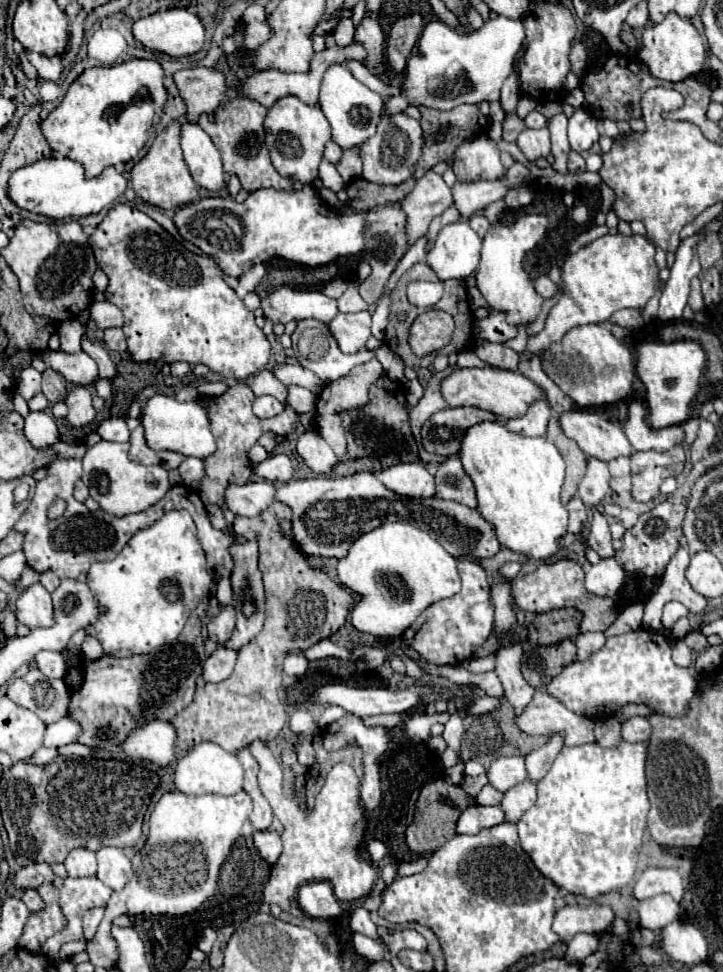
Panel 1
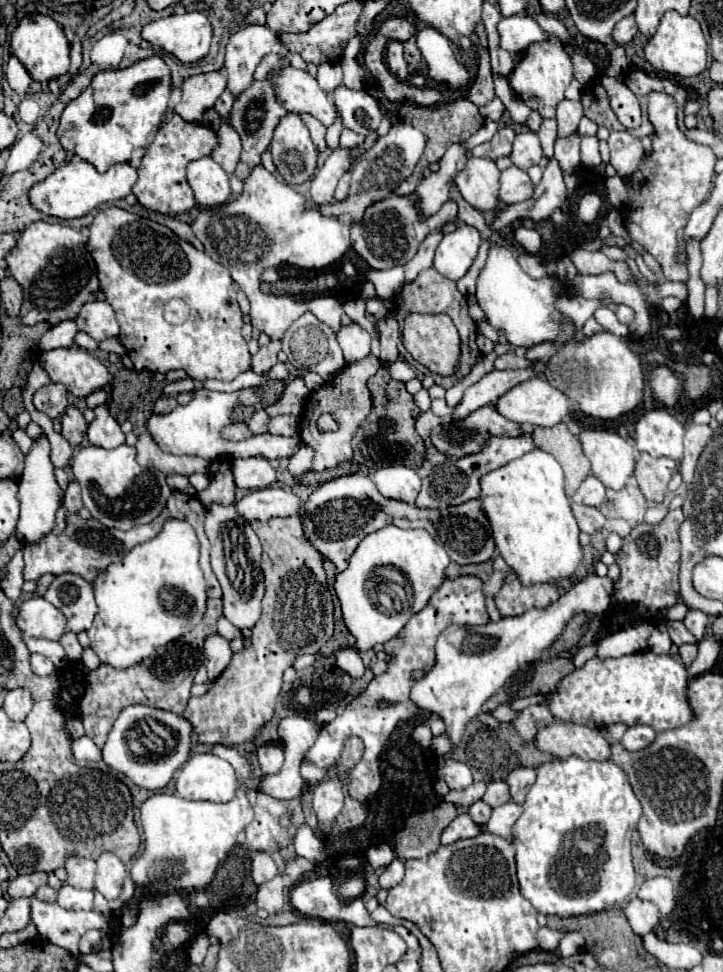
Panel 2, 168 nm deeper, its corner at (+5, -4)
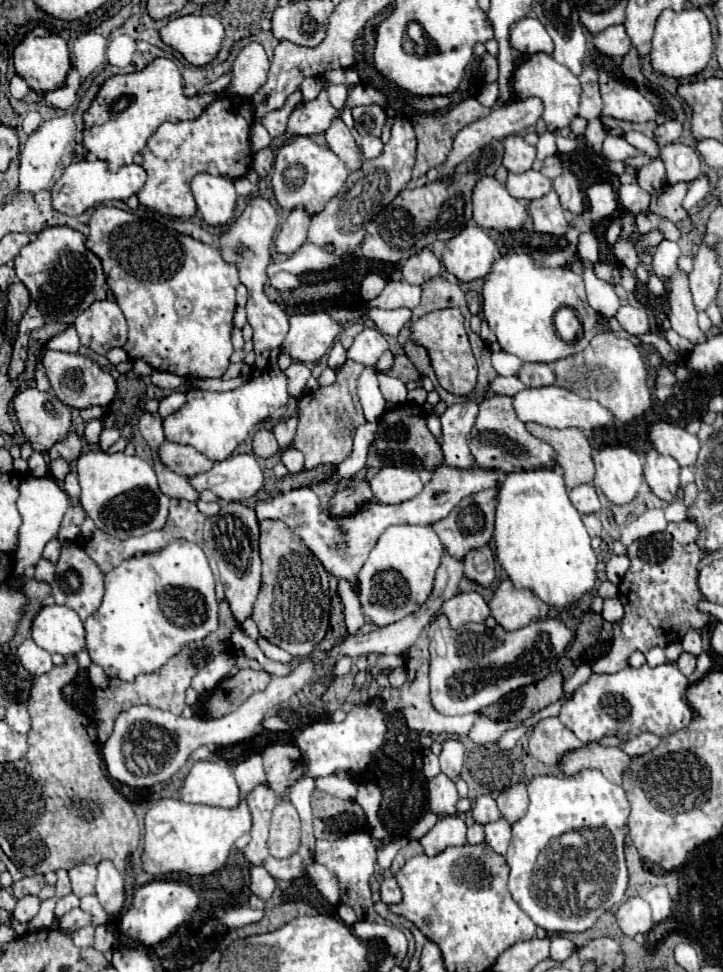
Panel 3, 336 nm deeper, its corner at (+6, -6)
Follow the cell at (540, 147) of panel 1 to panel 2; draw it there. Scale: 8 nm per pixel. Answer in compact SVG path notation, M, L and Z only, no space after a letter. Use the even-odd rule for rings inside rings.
M526 131L518 133L512 143L512 153L510 153L512 163L520 169L530 169L540 161L540 157L542 157L542 147L540 147L538 135L526 133Z

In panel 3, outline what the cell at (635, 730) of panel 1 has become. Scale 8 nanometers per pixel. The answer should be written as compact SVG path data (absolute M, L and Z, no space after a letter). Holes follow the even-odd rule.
M641 733L641 735L625 741L625 743L621 745L621 749L623 749L627 755L637 757L637 755L643 755L643 753L655 749L655 747L659 745L659 741L661 741L661 739L659 739L657 735L653 735L653 733Z

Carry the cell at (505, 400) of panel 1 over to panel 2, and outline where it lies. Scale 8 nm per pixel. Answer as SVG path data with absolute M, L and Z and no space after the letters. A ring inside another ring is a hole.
M534 377L534 379L528 379L524 383L516 385L506 395L502 395L496 401L496 409L506 419L520 423L524 429L530 429L530 427L536 427L536 425L540 425L540 427L552 427L552 425L562 423L566 417L570 417L576 411L576 405L574 405L574 401L570 397L566 397L556 387L552 387L546 379Z

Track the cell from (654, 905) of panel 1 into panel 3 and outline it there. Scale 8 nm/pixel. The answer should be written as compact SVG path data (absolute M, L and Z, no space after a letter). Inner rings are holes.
M629 897L617 911L615 911L617 923L621 931L629 937L635 937L637 933L647 935L653 927L651 921L651 907L641 897Z

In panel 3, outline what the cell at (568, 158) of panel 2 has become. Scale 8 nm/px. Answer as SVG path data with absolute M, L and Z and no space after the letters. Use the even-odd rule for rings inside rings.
M563 167L563 173L553 181L553 187L565 209L569 209L577 215L583 211L583 193L579 191L577 177L567 167Z

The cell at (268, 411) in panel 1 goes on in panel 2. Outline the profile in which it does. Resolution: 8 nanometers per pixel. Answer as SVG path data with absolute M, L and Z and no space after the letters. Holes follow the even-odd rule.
M264 409L256 411L248 423L248 429L256 435L256 433L266 433L268 431L268 415Z

